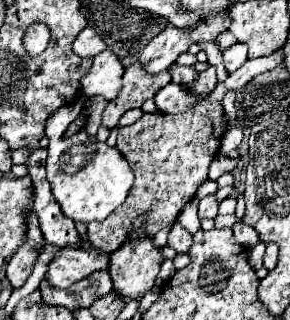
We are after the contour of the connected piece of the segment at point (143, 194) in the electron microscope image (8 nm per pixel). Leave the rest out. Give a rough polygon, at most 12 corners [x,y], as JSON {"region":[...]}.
{"region":[[219,103],[145,113],[119,129],[135,183],[87,225],[113,253],[135,217],[159,233],[207,179],[227,129]]}

